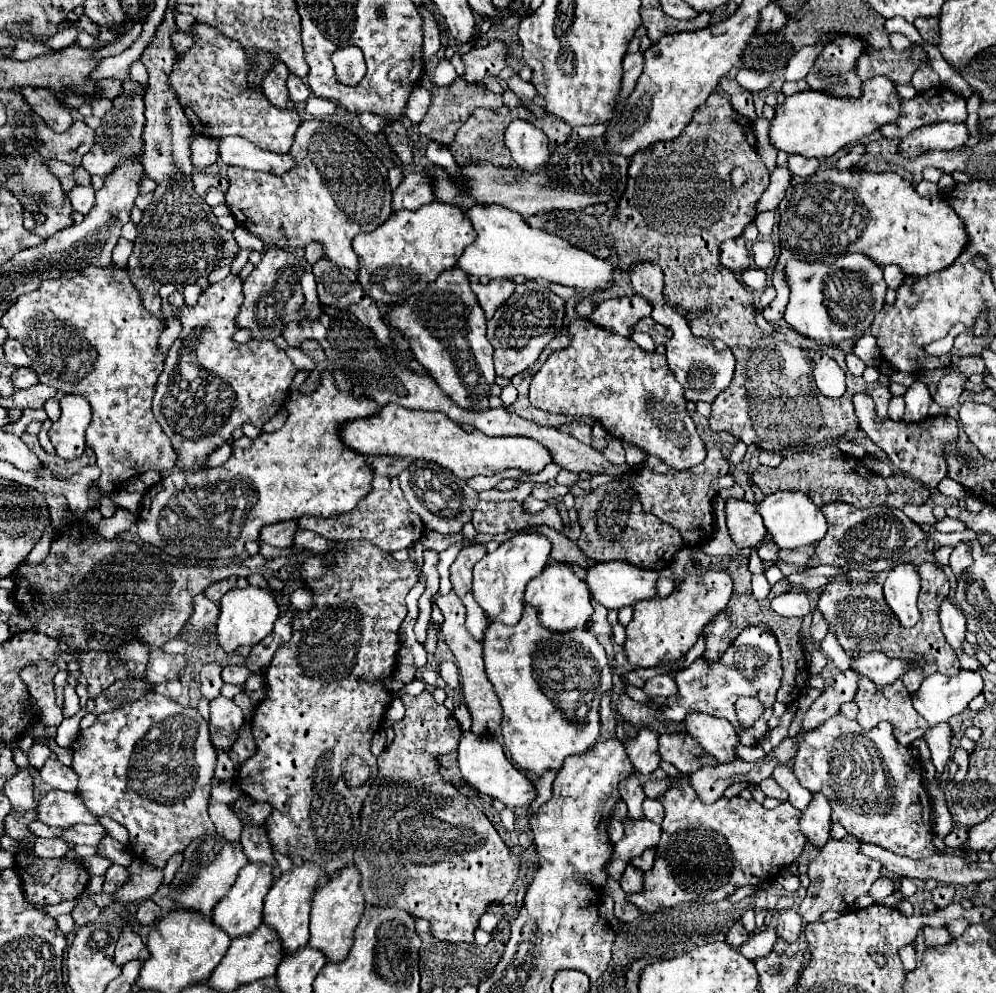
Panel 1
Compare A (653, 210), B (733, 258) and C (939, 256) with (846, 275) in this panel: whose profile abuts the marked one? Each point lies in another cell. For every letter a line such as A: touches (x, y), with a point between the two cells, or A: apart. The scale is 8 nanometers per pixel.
A: touches (797, 332)
B: apart
C: touches (815, 261)

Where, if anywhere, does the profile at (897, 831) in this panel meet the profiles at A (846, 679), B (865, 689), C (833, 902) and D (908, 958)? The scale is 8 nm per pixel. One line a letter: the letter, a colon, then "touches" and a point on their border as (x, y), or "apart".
A: touches (820, 724)
B: touches (877, 724)
C: touches (855, 838)
D: apart

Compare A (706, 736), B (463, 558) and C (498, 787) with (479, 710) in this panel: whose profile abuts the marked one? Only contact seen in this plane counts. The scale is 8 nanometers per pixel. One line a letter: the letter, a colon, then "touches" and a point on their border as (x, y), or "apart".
A: apart
B: touches (456, 594)
C: touches (480, 735)

